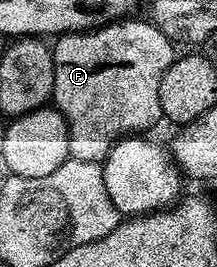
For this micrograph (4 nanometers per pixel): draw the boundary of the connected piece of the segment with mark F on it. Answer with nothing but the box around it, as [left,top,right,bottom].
[51,16,175,164]

